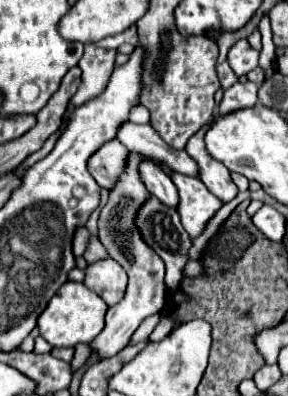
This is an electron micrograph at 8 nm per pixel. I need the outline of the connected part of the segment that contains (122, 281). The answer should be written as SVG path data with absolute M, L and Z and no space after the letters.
M111 257L89 263L85 269L83 285L95 291L109 307L115 305L127 287L127 273Z

